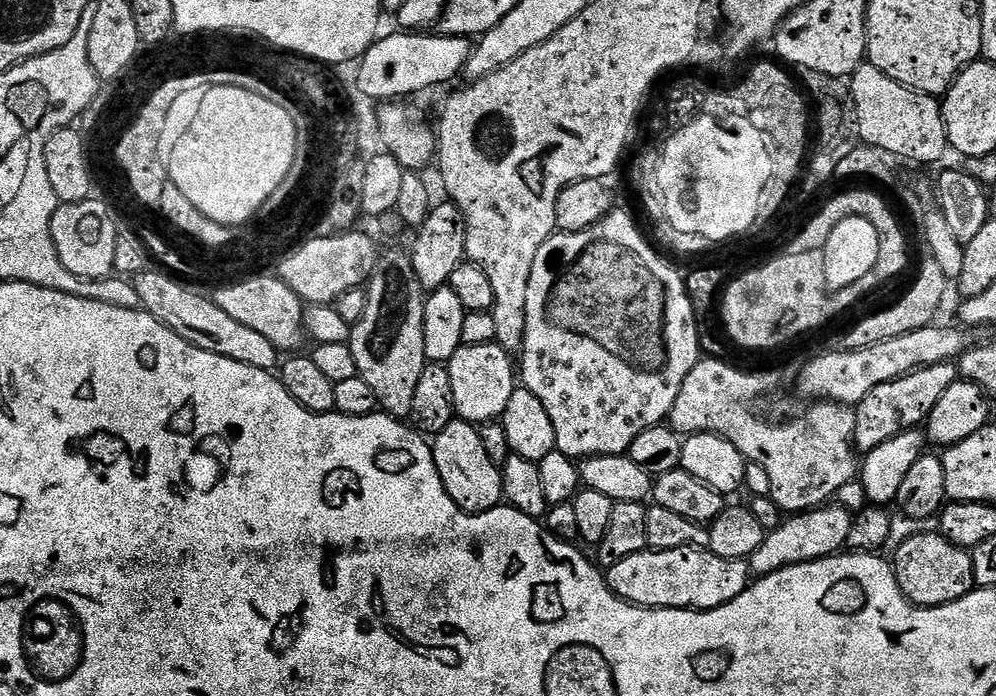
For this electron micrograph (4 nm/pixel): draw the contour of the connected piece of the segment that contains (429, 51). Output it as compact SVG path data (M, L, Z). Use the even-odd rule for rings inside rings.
M400 34L377 39L360 57L354 81L363 93L377 102L396 102L401 98L412 98L415 92L436 88L447 80L463 73L464 65L472 57L474 47L471 39L463 36L441 36L439 34Z

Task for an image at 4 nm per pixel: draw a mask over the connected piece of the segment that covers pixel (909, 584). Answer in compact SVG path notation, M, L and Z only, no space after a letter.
M935 534L927 540L924 536L912 536L896 552L894 567L902 594L913 604L935 606L960 600L970 588L970 556L965 549L946 546L943 535Z

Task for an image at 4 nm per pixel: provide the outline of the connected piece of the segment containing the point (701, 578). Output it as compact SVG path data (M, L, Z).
M706 548L649 550L622 558L622 562L607 569L606 579L614 595L640 608L686 608L708 612L730 603L748 588L750 569L747 560L718 558L718 554Z

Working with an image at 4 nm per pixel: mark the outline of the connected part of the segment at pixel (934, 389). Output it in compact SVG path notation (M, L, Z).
M949 362L915 368L913 372L907 372L905 376L892 380L889 384L874 386L874 390L870 390L870 394L866 394L866 398L862 398L862 402L854 408L856 452L867 454L870 450L882 446L882 442L919 427L927 419L930 410L938 404L938 399L942 398L942 394L946 394L946 390L950 390L950 386L956 384L957 379L957 365Z

